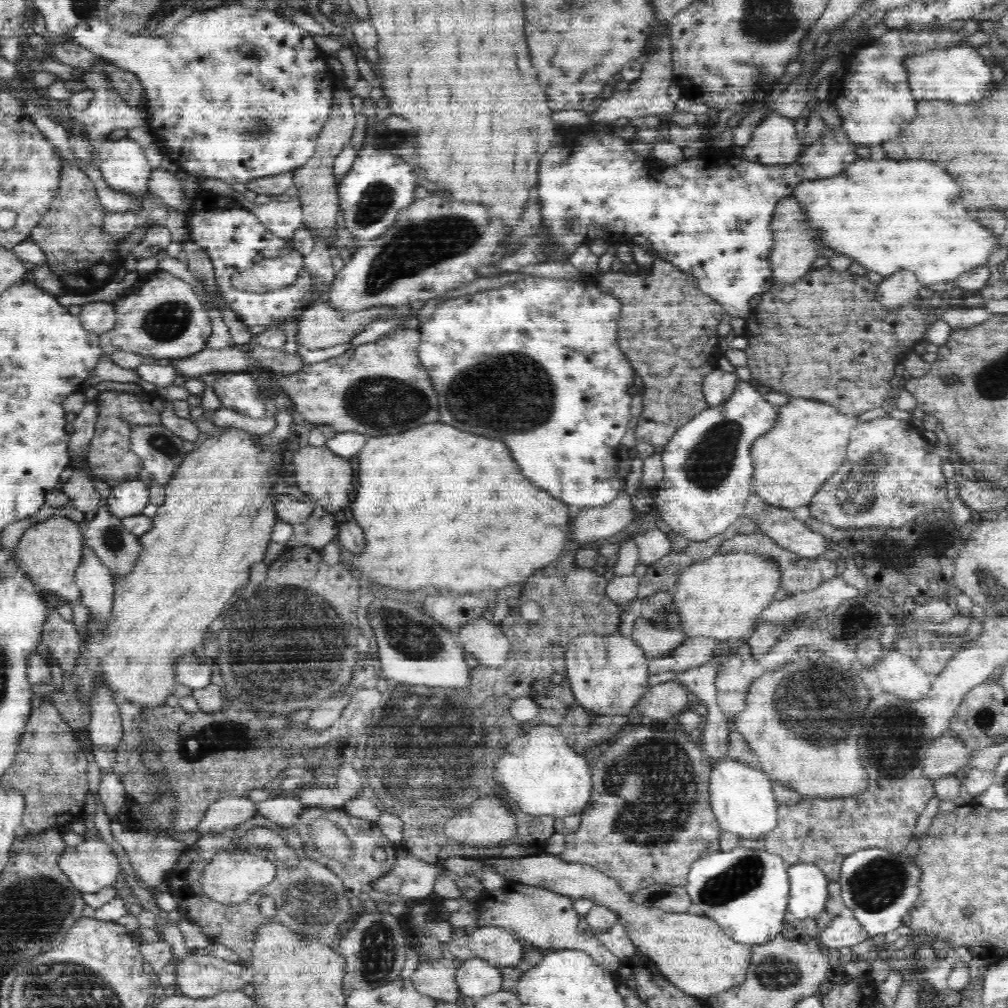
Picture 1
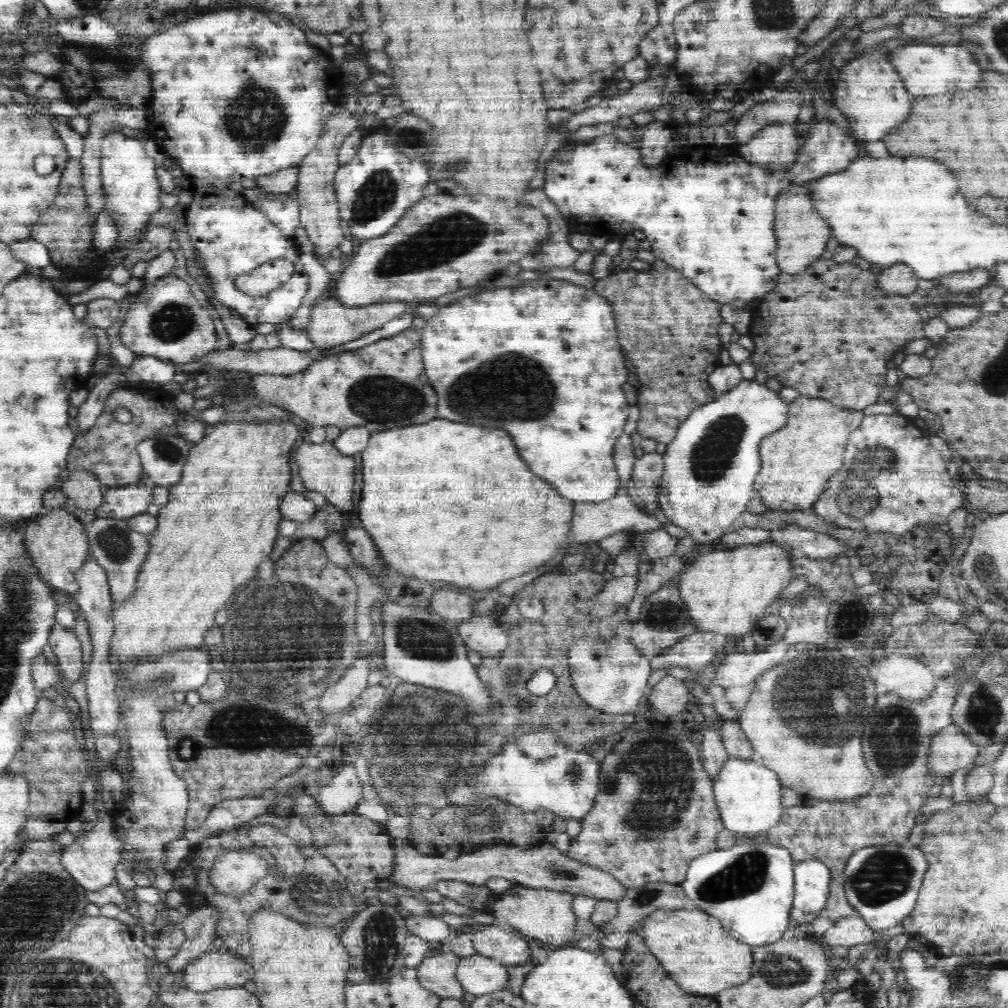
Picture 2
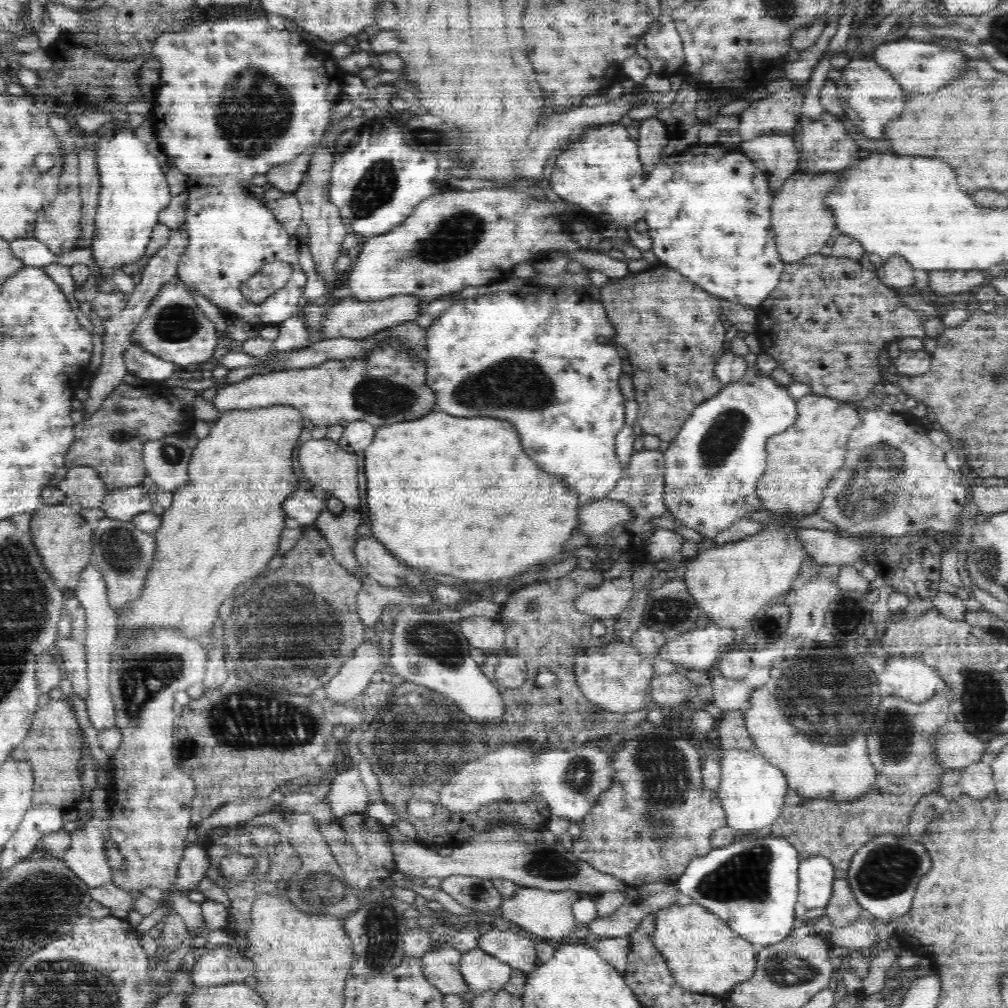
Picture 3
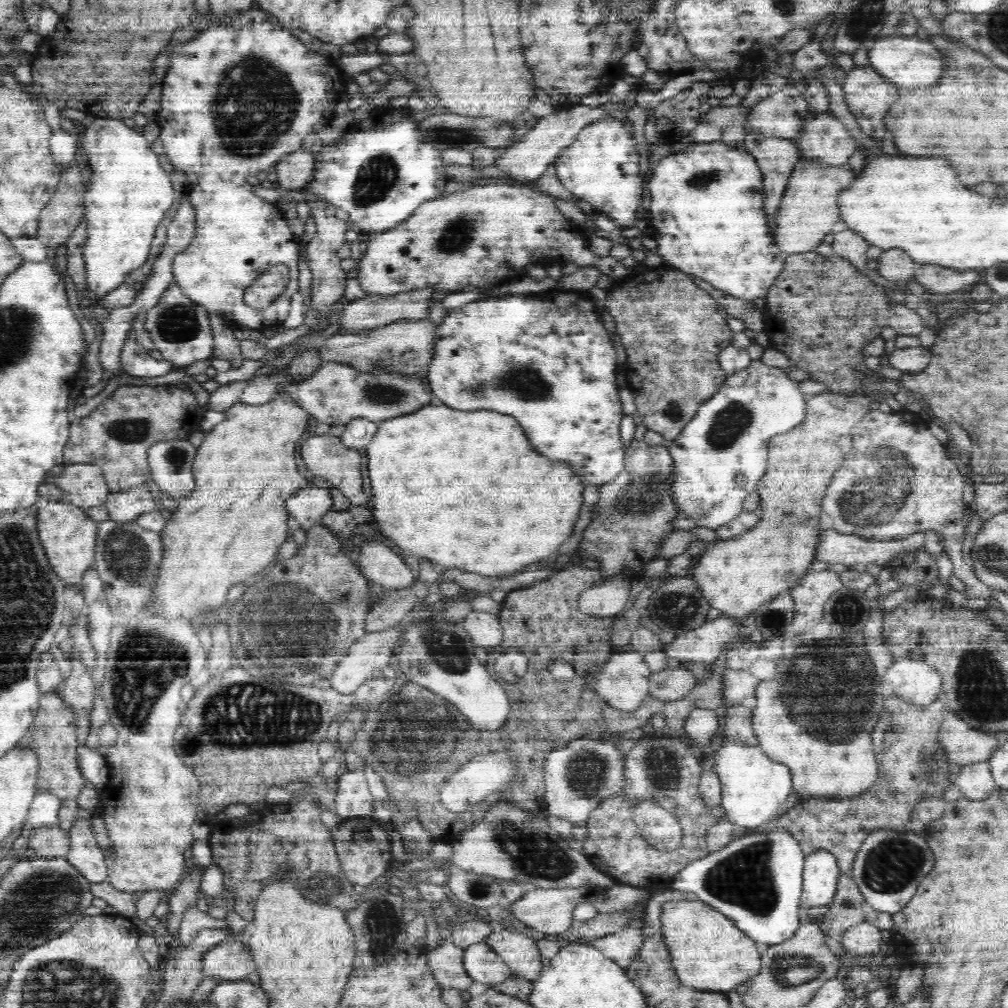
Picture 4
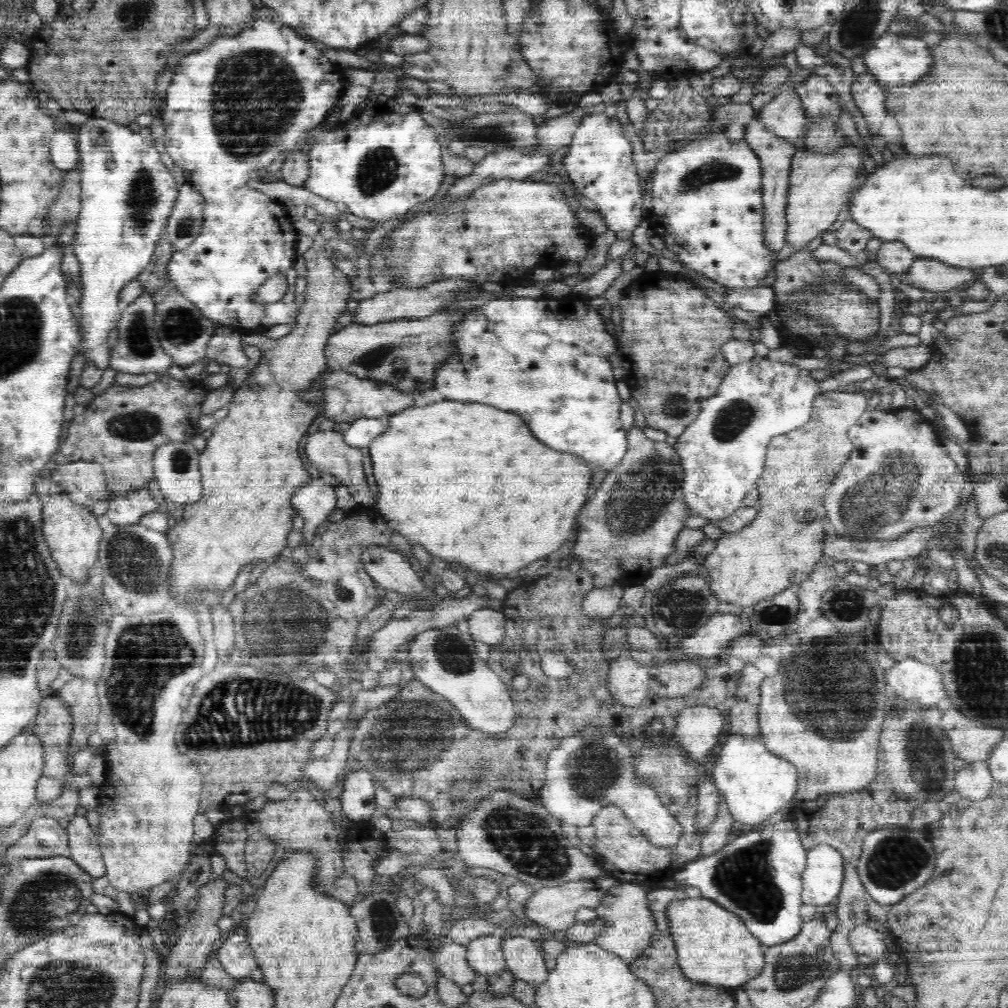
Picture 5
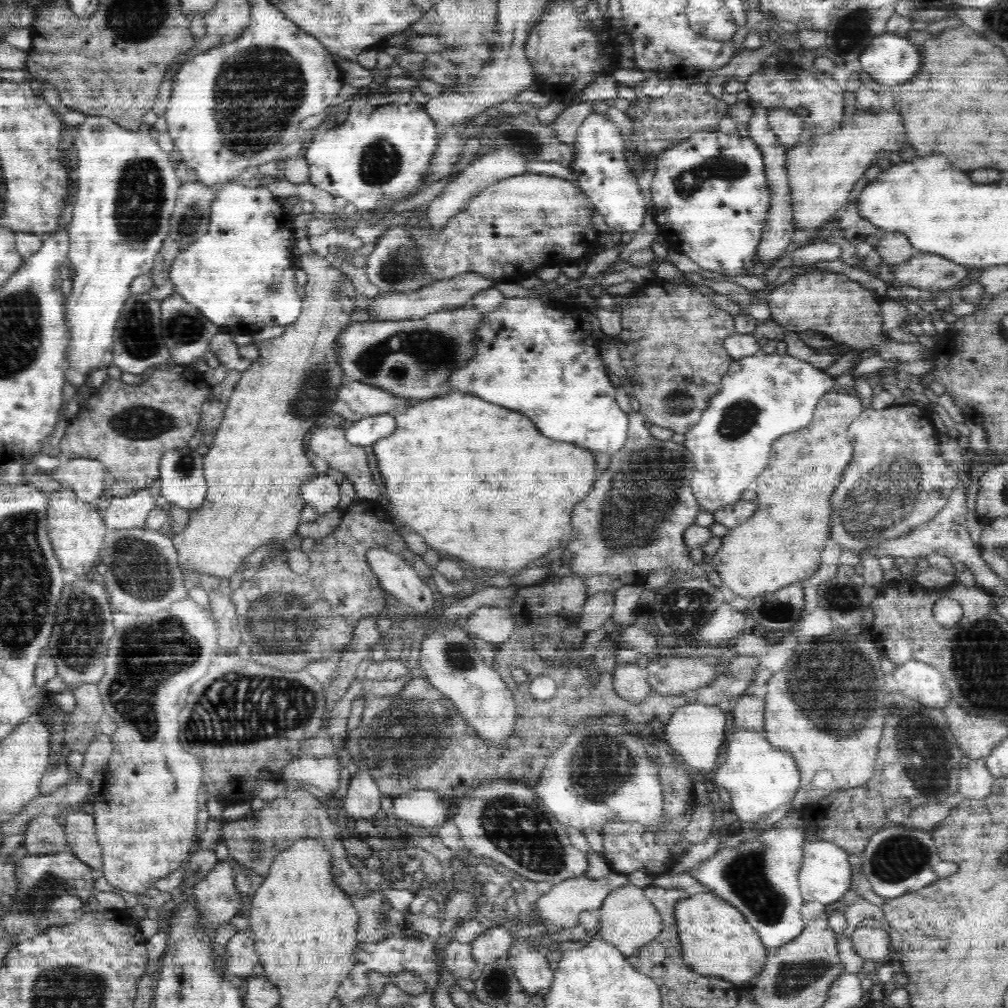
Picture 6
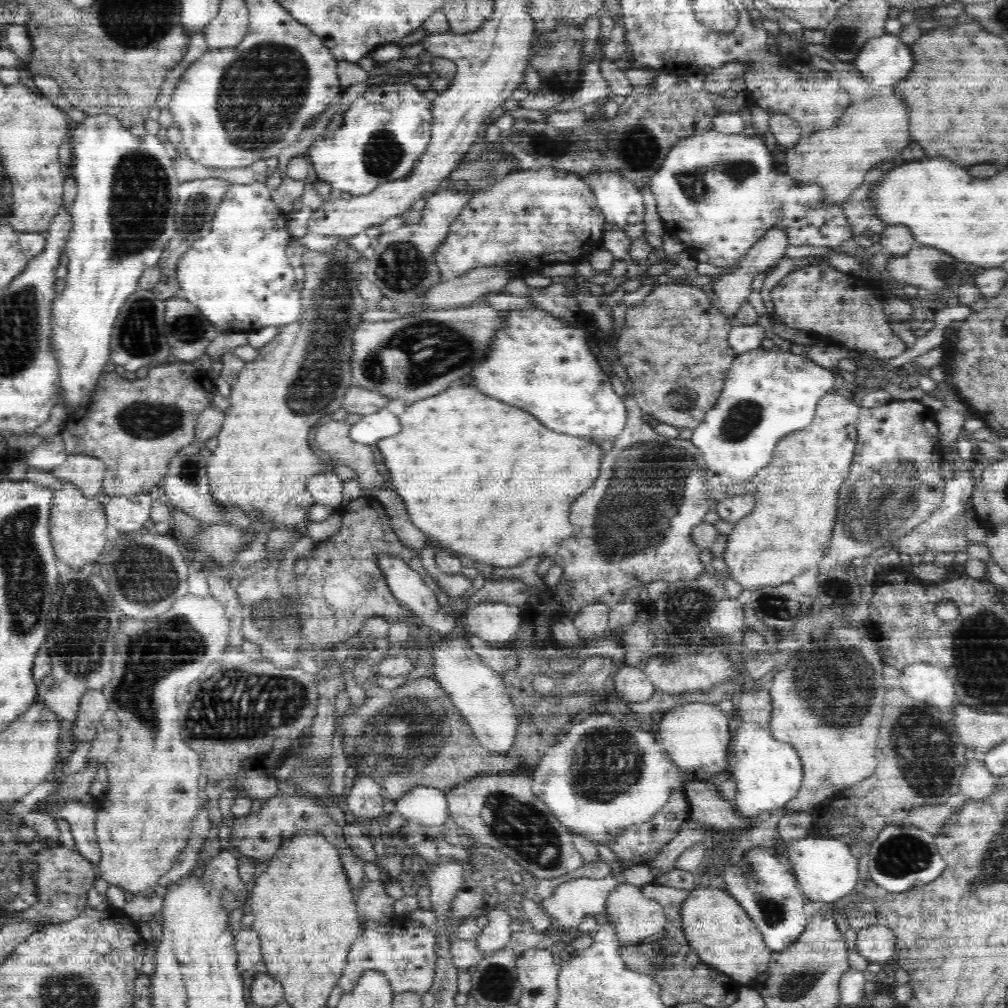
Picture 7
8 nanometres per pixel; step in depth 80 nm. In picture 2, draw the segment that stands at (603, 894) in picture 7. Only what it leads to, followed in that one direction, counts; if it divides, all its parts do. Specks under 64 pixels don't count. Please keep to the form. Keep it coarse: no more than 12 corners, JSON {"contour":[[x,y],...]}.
{"contour":[[512,884],[494,893],[494,924],[542,944],[577,938],[568,892]]}

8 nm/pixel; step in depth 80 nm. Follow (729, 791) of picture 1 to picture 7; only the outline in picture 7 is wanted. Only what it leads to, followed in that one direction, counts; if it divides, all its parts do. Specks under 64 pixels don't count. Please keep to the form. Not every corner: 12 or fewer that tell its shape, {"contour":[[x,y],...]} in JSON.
{"contour":[[735,726],[741,816],[761,817],[799,794],[802,759],[770,728]]}

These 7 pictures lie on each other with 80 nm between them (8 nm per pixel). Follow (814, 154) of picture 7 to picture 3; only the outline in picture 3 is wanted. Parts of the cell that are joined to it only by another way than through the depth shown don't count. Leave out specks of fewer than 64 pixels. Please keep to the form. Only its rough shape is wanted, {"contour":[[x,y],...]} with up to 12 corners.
{"contour":[[836,172],[794,174],[771,224],[785,264],[836,235],[827,204]]}

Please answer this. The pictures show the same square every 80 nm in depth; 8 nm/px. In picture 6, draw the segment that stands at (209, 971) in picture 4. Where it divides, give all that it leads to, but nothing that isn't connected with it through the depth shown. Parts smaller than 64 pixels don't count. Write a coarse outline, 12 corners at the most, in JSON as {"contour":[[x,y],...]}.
{"contour":[[238,931],[225,946],[227,969],[241,977],[253,975],[260,962],[255,934]]}

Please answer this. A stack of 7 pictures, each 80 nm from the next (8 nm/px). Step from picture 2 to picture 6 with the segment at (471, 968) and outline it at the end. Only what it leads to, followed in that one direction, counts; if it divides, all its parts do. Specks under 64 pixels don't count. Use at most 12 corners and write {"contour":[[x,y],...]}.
{"contour":[[499,922],[471,942],[478,967],[496,962],[512,946]]}

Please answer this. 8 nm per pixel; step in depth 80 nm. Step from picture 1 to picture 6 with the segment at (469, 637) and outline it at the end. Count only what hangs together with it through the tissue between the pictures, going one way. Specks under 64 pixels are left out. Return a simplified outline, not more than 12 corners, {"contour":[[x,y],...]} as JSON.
{"contour":[[481,606],[467,632],[499,646],[511,638],[515,615]]}

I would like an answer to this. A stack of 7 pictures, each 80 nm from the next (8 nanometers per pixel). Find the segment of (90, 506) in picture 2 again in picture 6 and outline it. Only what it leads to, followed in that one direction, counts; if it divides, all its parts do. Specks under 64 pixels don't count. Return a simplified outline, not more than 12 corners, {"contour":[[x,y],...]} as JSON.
{"contour":[[72,458],[50,471],[82,502],[104,495],[102,462]]}

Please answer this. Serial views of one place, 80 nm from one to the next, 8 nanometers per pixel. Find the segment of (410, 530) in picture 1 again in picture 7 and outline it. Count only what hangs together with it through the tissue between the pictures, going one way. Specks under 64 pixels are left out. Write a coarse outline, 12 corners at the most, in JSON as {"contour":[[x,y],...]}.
{"contour":[[458,386],[376,446],[434,546],[508,568],[572,534],[586,438]]}

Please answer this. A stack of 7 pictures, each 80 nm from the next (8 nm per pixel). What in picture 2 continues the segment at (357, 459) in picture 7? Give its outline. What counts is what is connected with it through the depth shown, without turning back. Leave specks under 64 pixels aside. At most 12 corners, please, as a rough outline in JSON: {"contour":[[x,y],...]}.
{"contour":[[333,442],[293,454],[304,488],[353,508],[354,457]]}

